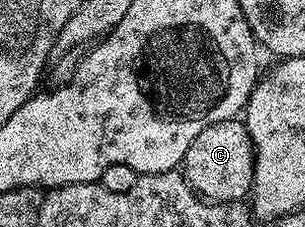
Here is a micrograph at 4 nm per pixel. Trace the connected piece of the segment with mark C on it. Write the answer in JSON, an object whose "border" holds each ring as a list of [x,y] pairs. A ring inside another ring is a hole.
{"border":[[[232,119],[213,123],[189,143],[189,151],[185,151],[181,166],[183,178],[191,184],[191,189],[200,197],[212,203],[239,203],[250,194],[251,179],[255,173],[255,153],[251,149],[251,136],[247,133],[247,126],[242,120]]]}

